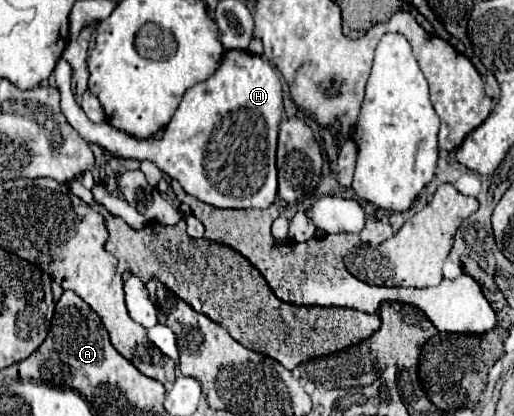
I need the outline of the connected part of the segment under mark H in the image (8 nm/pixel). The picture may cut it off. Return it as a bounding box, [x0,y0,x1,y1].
[56,50,282,208]

